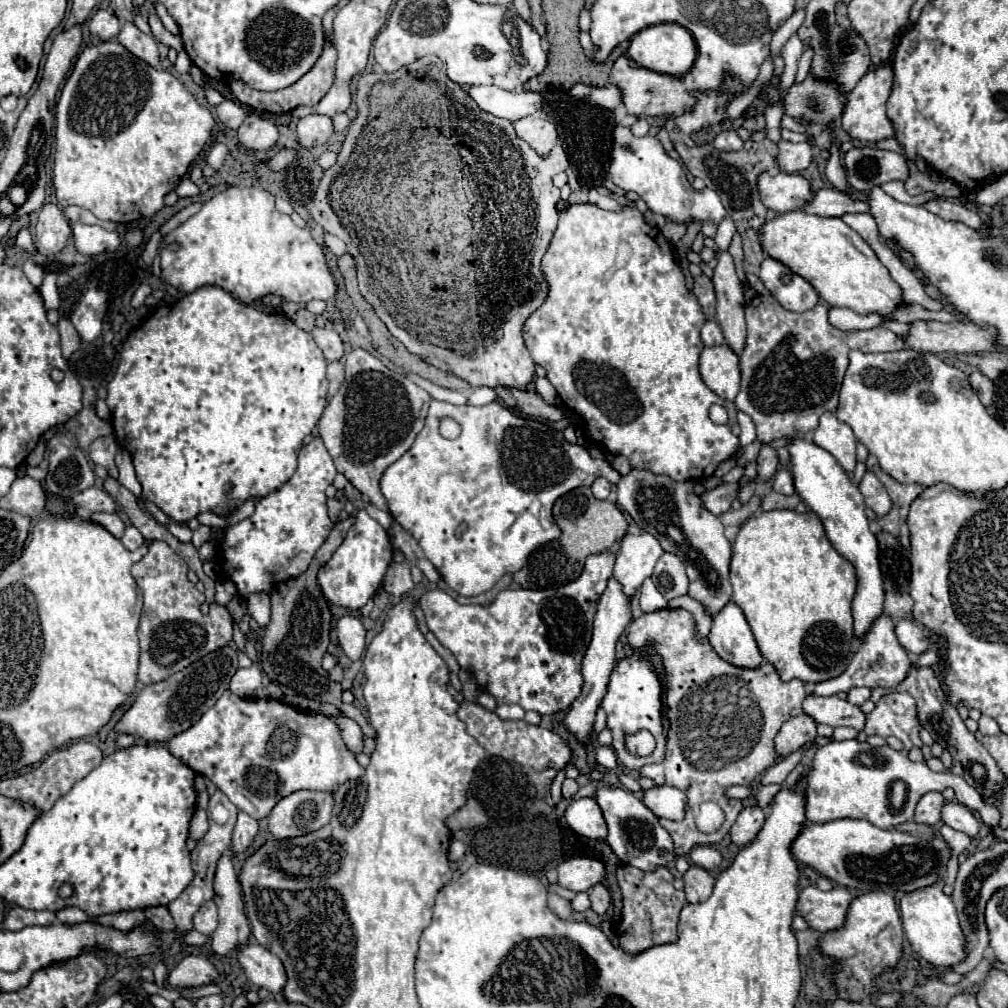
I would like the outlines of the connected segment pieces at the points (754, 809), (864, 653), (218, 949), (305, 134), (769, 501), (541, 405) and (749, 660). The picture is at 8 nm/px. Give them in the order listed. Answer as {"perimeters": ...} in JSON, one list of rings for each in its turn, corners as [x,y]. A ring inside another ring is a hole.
{"perimeters":[[[[749,805],[749,807],[745,807],[745,809],[739,813],[737,821],[733,823],[733,827],[731,827],[731,831],[729,831],[731,841],[733,841],[735,845],[739,845],[739,847],[749,845],[749,843],[757,837],[757,833],[761,831],[763,823],[765,823],[765,813],[763,813],[763,809],[761,809],[759,805]]],[[[879,615],[871,629],[859,637],[859,649],[853,657],[853,661],[849,663],[847,671],[843,675],[839,675],[837,679],[827,679],[825,683],[817,683],[811,687],[811,691],[815,695],[835,695],[839,691],[849,691],[853,687],[869,687],[869,689],[875,689],[875,687],[883,687],[883,689],[893,689],[901,683],[901,679],[905,679],[907,671],[909,671],[909,653],[901,647],[901,643],[897,641],[897,635],[895,635],[895,623],[891,621],[889,615]]],[[[223,853],[217,861],[217,879],[215,879],[215,905],[219,909],[219,927],[211,935],[213,951],[219,955],[227,955],[235,951],[241,943],[245,943],[251,935],[249,921],[243,911],[243,895],[241,885],[237,881],[231,857]]],[[[327,115],[301,117],[295,131],[297,131],[299,147],[303,147],[303,149],[313,149],[317,145],[323,145],[323,143],[327,143],[329,137],[335,135],[331,117],[327,117]]],[[[773,491],[773,493],[769,493],[769,495],[763,499],[761,509],[763,509],[763,511],[771,511],[771,509],[795,509],[797,503],[799,503],[799,497],[797,497],[797,495],[787,497],[787,495],[781,495],[781,493]]],[[[497,387],[495,393],[509,407],[521,411],[527,417],[547,419],[547,421],[561,421],[563,419],[563,411],[559,407],[547,405],[541,399],[541,395],[537,395],[537,393],[531,393],[525,389],[507,389],[507,387]]],[[[729,601],[719,613],[715,613],[709,643],[717,655],[737,667],[759,667],[763,663],[749,623],[735,601]]]]}

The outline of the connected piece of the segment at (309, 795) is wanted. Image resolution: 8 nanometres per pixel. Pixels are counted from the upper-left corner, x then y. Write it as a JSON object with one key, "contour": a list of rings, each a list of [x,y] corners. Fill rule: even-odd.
{"contour":[[[295,791],[283,797],[269,813],[269,831],[275,839],[317,831],[329,823],[333,805],[333,793]]]}

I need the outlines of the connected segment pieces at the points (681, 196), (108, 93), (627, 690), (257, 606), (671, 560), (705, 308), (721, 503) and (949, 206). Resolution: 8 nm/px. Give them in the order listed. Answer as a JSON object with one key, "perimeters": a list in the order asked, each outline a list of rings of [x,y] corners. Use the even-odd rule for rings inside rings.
{"perimeters":[[[[615,125],[613,133],[613,147],[611,147],[611,165],[609,165],[609,177],[615,185],[621,189],[635,191],[651,211],[665,215],[671,221],[707,221],[713,219],[715,223],[721,223],[725,217],[725,207],[719,199],[719,195],[713,189],[695,191],[683,173],[683,167],[677,159],[669,157],[657,137],[645,135],[635,137],[629,127]]],[[[109,39],[109,41],[95,41],[91,45],[87,45],[83,49],[83,53],[77,57],[73,73],[69,75],[69,79],[63,85],[61,97],[57,101],[55,107],[55,167],[53,167],[53,185],[55,185],[55,195],[61,207],[67,205],[79,205],[83,209],[89,209],[93,215],[97,215],[99,219],[105,221],[115,221],[115,223],[131,223],[137,221],[141,217],[151,217],[155,215],[165,203],[163,197],[173,191],[177,187],[177,183],[181,181],[181,177],[189,171],[189,165],[193,163],[193,159],[201,153],[201,149],[205,147],[205,143],[211,137],[211,129],[215,125],[215,119],[211,115],[211,111],[203,105],[197,103],[197,99],[183,87],[181,81],[177,81],[171,73],[163,71],[163,69],[155,69],[149,63],[141,61],[139,57],[135,57],[133,53],[129,53],[117,39]]],[[[633,655],[633,657],[619,661],[617,667],[613,669],[611,677],[609,677],[607,693],[601,701],[601,707],[607,713],[607,727],[613,731],[613,749],[617,753],[617,759],[627,769],[641,769],[643,765],[659,763],[665,757],[665,749],[663,749],[665,737],[663,737],[663,725],[661,725],[661,695],[663,695],[661,681],[659,681],[653,665],[649,661],[645,661],[643,655]],[[641,729],[651,731],[655,741],[657,741],[655,751],[647,757],[637,757],[637,755],[629,753],[625,747],[625,737],[633,735]]],[[[253,593],[247,597],[247,609],[251,613],[251,617],[259,623],[259,627],[267,627],[269,623],[269,609],[271,609],[271,603],[269,603],[269,595],[267,593]]],[[[663,553],[655,565],[655,571],[651,575],[657,591],[665,599],[675,599],[681,595],[687,595],[689,579],[685,573],[683,563],[673,553]]],[[[699,275],[695,277],[695,287],[693,287],[693,293],[701,305],[701,311],[703,315],[707,317],[707,321],[713,321],[715,319],[715,305],[717,305],[717,299],[715,299],[715,287],[713,287],[713,281],[711,277],[707,275]]],[[[729,483],[729,485],[721,485],[713,491],[705,491],[701,495],[701,501],[705,503],[705,507],[709,511],[713,511],[713,515],[723,515],[729,507],[731,507],[731,501],[739,495],[739,485],[737,483]]],[[[931,199],[923,207],[931,213],[939,215],[941,219],[957,219],[969,227],[981,227],[981,231],[989,231],[975,211],[967,209],[963,203],[959,203],[955,199]]]]}

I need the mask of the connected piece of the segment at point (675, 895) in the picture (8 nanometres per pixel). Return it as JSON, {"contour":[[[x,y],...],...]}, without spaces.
{"contour":[[[619,865],[617,881],[623,893],[621,921],[615,925],[617,947],[629,955],[637,955],[649,947],[675,943],[677,941],[677,921],[685,907],[685,893],[673,887],[673,875],[667,867],[657,867],[655,871],[641,871],[631,865]]]}

